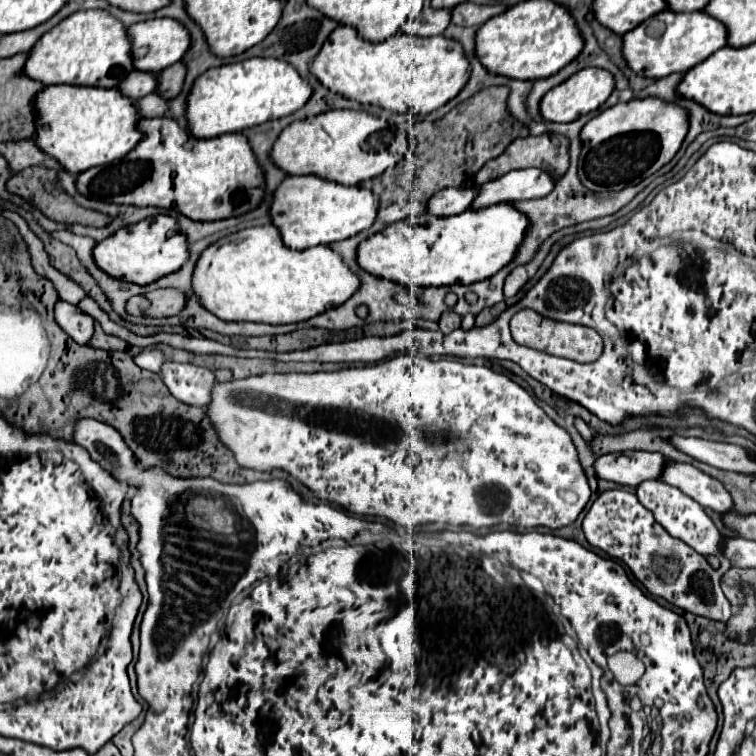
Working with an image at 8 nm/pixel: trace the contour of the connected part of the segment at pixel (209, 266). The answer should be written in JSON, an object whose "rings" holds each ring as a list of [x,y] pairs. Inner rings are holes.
{"rings":[[[275,225],[251,227],[237,233],[231,233],[211,247],[207,247],[197,263],[197,271],[193,275],[193,289],[199,295],[203,307],[207,307],[213,315],[225,321],[255,321],[255,323],[297,323],[311,319],[327,309],[333,309],[345,303],[351,295],[355,295],[361,287],[361,279],[353,273],[343,257],[333,251],[329,245],[317,245],[313,249],[295,251],[281,241],[281,231]]]}

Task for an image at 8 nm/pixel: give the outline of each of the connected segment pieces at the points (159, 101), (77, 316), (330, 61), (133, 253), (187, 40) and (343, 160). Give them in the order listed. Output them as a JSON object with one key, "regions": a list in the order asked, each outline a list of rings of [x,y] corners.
{"regions":[[[[153,93],[153,95],[147,95],[145,99],[139,99],[137,107],[143,117],[163,117],[169,113],[169,101],[159,93]]],[[[59,301],[55,307],[55,319],[63,327],[65,333],[69,333],[79,345],[89,345],[93,339],[93,317],[85,315],[79,307],[73,307],[71,303]]],[[[341,25],[325,41],[313,59],[313,75],[347,99],[363,105],[379,105],[395,113],[423,115],[443,107],[467,85],[471,75],[469,59],[459,41],[449,37],[415,37],[405,31],[383,43],[365,41],[355,27]]],[[[155,215],[153,219],[143,219],[133,227],[123,227],[121,231],[117,231],[117,235],[111,235],[109,239],[97,243],[93,255],[97,259],[97,265],[105,273],[117,279],[127,279],[129,283],[149,285],[163,275],[179,271],[187,263],[189,241],[187,235],[181,233],[177,219],[173,219],[171,215]]],[[[149,19],[129,27],[133,39],[133,63],[139,71],[161,73],[191,49],[193,41],[185,25],[175,19]]],[[[321,113],[285,127],[273,145],[273,161],[289,175],[321,175],[345,185],[359,185],[395,167],[415,141],[403,129],[395,129],[389,121],[365,113],[365,117],[349,117],[349,113]]]]}

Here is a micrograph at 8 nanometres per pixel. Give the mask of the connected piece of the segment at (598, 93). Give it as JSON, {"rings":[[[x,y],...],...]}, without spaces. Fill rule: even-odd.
{"rings":[[[587,67],[587,69],[581,69],[579,73],[571,75],[565,83],[557,85],[553,91],[549,91],[545,95],[545,99],[541,99],[541,115],[545,121],[569,123],[569,121],[579,119],[581,115],[597,111],[609,99],[609,95],[613,91],[615,91],[615,77],[609,71],[597,69],[597,67]]]}

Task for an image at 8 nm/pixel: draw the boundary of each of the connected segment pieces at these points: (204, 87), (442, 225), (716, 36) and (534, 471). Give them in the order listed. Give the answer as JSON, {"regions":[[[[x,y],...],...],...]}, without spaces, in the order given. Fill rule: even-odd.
{"regions":[[[[251,57],[241,63],[213,67],[201,75],[201,79],[197,79],[191,95],[187,97],[187,127],[193,137],[199,139],[239,133],[243,129],[299,111],[311,99],[311,95],[311,85],[293,65],[273,57]]],[[[513,203],[469,209],[461,215],[451,215],[451,217],[437,217],[433,213],[419,215],[419,217],[415,215],[413,219],[391,223],[377,235],[363,241],[357,249],[357,255],[359,255],[359,265],[371,275],[397,281],[407,287],[441,287],[441,285],[455,285],[455,283],[469,285],[469,283],[489,279],[505,265],[509,265],[517,255],[519,247],[523,245],[529,227],[531,227],[529,217],[523,215],[519,209],[515,209]]],[[[671,9],[649,17],[637,29],[623,35],[623,53],[627,65],[637,73],[651,79],[661,79],[671,73],[685,73],[705,61],[715,51],[727,45],[729,31],[721,21],[707,15],[705,11],[673,13]]],[[[397,355],[385,363],[367,365],[361,369],[341,369],[333,373],[287,373],[287,375],[265,373],[265,375],[239,379],[233,383],[219,383],[217,391],[213,391],[213,403],[209,405],[209,417],[219,431],[219,439],[223,439],[223,443],[233,453],[237,453],[239,465],[251,467],[251,469],[263,469],[263,471],[281,469],[288,474],[288,477],[285,477],[288,483],[303,483],[303,486],[313,491],[321,501],[337,503],[355,515],[385,517],[390,522],[403,525],[407,529],[413,529],[417,525],[431,523],[431,521],[471,525],[471,527],[491,527],[501,521],[507,521],[509,525],[515,525],[521,529],[533,529],[539,525],[549,527],[549,529],[559,529],[575,521],[591,497],[587,477],[579,465],[577,449],[569,433],[561,429],[557,423],[553,423],[545,415],[545,411],[529,397],[529,393],[523,387],[519,387],[515,381],[511,381],[509,377],[487,366],[470,365],[452,358],[433,361],[424,355]]]]}

